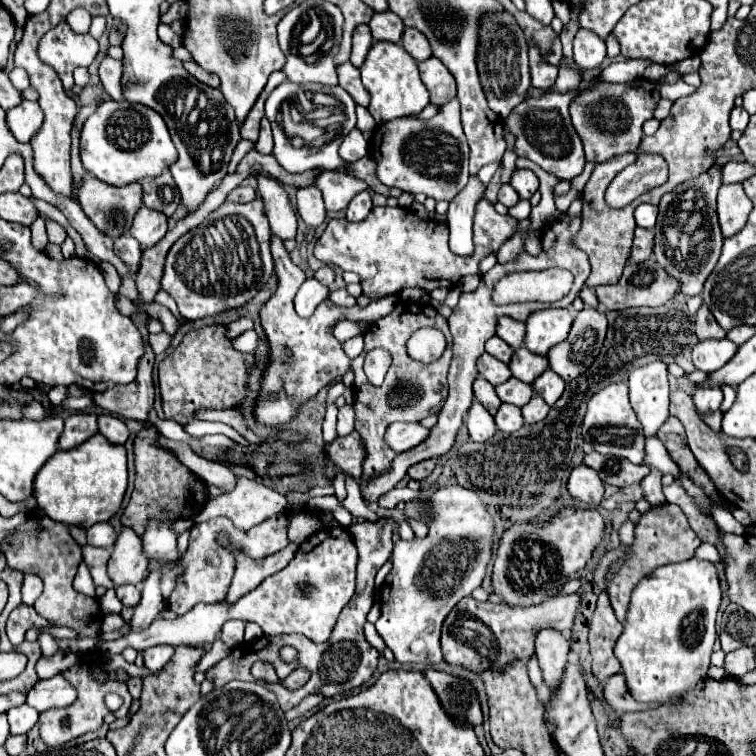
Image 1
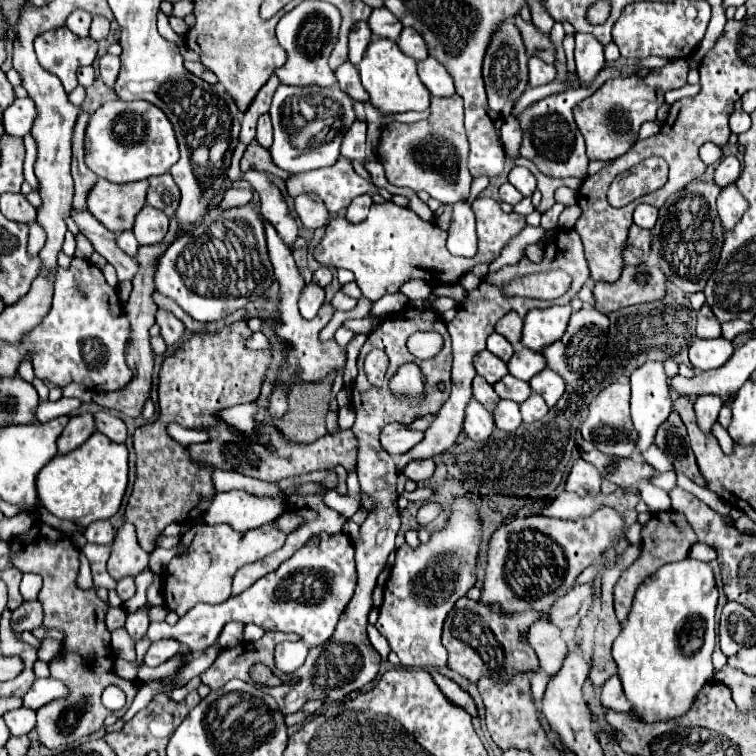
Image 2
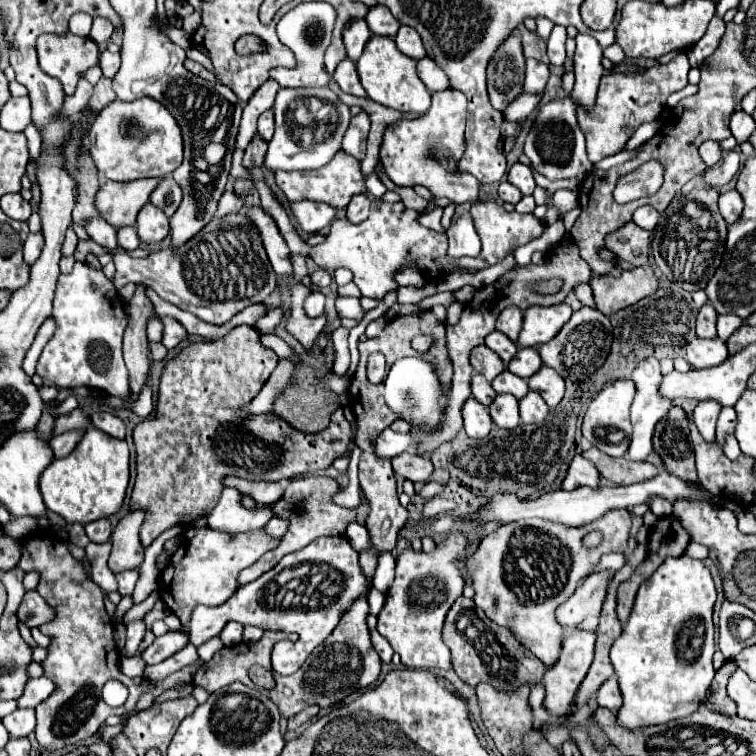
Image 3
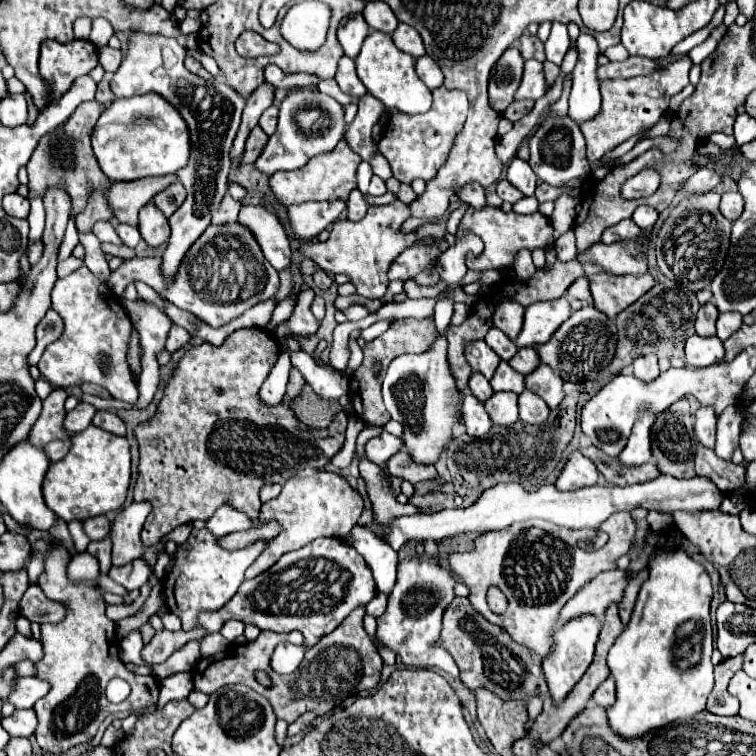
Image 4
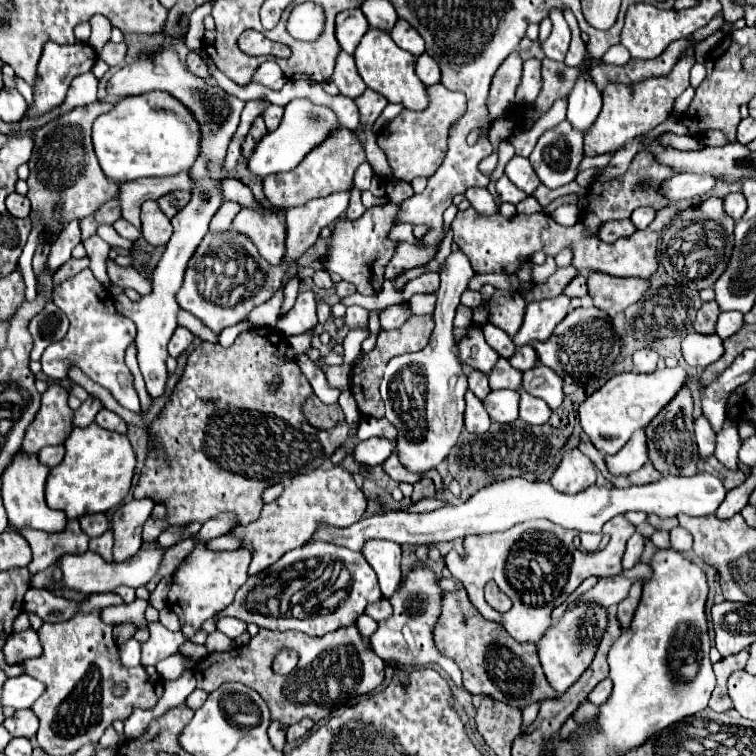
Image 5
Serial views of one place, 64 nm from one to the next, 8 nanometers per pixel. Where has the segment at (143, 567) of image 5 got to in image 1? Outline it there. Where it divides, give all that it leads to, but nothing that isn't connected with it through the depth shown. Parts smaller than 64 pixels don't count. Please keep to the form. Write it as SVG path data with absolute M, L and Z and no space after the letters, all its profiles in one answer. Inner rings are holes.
M130 584L128 586L120 586L118 588L118 598L120 598L120 602L124 606L134 608L140 602L140 590L136 586L130 586Z

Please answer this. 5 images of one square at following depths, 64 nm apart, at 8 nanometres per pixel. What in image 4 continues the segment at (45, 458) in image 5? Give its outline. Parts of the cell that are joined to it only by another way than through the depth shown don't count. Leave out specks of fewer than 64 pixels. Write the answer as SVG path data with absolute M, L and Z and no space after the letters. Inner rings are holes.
M64 438L64 440L52 440L52 442L48 442L48 446L44 446L44 452L48 454L50 462L58 462L58 460L62 460L62 458L68 454L70 444L72 444L70 438Z

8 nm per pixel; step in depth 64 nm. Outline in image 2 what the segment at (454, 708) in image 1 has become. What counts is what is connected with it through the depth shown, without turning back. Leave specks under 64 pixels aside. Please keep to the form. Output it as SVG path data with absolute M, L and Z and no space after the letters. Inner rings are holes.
M430 670L430 674L432 674L434 682L440 686L440 692L444 692L444 696L446 696L452 704L456 704L456 706L464 708L470 716L478 716L476 704L474 704L472 696L470 696L466 690L462 690L454 680L450 680L450 678L442 676L442 674L438 674L436 670Z

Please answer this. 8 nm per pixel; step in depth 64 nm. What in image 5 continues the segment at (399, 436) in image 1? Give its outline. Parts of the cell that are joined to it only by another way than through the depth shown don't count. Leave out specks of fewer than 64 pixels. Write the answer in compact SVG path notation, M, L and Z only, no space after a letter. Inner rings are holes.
M370 438L364 440L356 446L354 450L354 458L360 464L368 464L368 466L378 466L382 464L392 452L396 450L396 442L388 440L388 438Z

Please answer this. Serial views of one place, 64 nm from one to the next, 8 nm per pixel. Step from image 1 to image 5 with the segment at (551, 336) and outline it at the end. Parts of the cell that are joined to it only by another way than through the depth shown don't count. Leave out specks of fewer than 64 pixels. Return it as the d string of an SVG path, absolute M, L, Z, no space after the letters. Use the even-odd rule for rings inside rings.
M564 294L550 298L550 300L530 302L526 306L524 324L518 330L518 334L514 336L514 344L524 346L534 340L538 340L538 342L548 340L552 336L554 328L566 318L568 304L570 304L570 298Z

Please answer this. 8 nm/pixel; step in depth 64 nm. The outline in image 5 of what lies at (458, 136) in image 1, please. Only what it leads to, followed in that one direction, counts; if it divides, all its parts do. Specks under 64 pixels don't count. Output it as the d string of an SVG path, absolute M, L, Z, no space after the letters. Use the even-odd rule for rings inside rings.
M434 84L428 88L430 106L424 112L402 110L382 134L378 134L378 146L388 156L394 176L404 182L412 182L416 176L430 178L442 164L448 150L448 132L460 116L466 112L466 96L462 92L452 92L444 84ZM474 188L474 190L468 190L466 194L466 200L472 204L472 208L480 214L496 214L498 212L498 206L494 202L494 198L490 196L490 192L486 188Z

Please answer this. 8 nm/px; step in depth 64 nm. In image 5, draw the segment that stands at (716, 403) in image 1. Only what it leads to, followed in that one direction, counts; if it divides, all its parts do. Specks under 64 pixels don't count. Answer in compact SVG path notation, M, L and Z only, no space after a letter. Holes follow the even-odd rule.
M704 414L700 418L696 418L696 442L698 442L700 454L704 458L714 454L714 438L716 438L716 432L712 432L708 418Z

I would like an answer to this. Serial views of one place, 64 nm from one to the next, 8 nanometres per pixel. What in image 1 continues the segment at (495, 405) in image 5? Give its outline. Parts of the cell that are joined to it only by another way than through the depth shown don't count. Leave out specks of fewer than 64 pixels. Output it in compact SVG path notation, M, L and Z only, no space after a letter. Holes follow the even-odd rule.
M502 404L494 420L496 420L498 430L502 430L502 432L516 432L524 424L520 408L514 408L512 404Z

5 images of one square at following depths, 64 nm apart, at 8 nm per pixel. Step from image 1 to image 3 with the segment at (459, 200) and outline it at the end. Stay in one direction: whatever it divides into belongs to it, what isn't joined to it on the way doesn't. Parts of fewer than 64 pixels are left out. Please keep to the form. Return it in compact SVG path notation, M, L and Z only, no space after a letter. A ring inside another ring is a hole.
M464 212L448 228L448 254L454 258L460 256L476 257L481 252L481 241L476 234L470 212Z

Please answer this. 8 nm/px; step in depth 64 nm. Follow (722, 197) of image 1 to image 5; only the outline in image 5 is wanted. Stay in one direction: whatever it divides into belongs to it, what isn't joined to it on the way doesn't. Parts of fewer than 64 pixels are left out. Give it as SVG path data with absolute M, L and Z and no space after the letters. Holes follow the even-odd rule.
M742 192L728 194L728 196L724 198L724 212L726 212L728 216L732 216L736 222L744 216L744 212L746 212L746 200L744 200Z

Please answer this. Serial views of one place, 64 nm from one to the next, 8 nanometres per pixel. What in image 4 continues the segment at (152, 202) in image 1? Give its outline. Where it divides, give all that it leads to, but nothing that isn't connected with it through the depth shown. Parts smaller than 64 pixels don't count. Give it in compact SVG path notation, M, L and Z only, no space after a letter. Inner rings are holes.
M180 182L170 184L170 188L164 188L164 192L158 192L152 198L152 202L164 212L166 218L170 218L182 206L184 200L186 200L186 190L184 190L184 186Z

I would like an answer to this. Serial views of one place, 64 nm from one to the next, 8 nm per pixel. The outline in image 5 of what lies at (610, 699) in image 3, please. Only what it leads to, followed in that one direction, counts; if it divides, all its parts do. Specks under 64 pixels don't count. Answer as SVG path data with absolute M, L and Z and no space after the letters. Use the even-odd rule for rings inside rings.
M606 678L606 680L602 680L592 692L590 692L590 696L588 696L588 700L592 702L592 704L596 704L596 706L600 706L600 704L604 704L606 700L608 700L608 696L612 694L612 680L610 678Z

